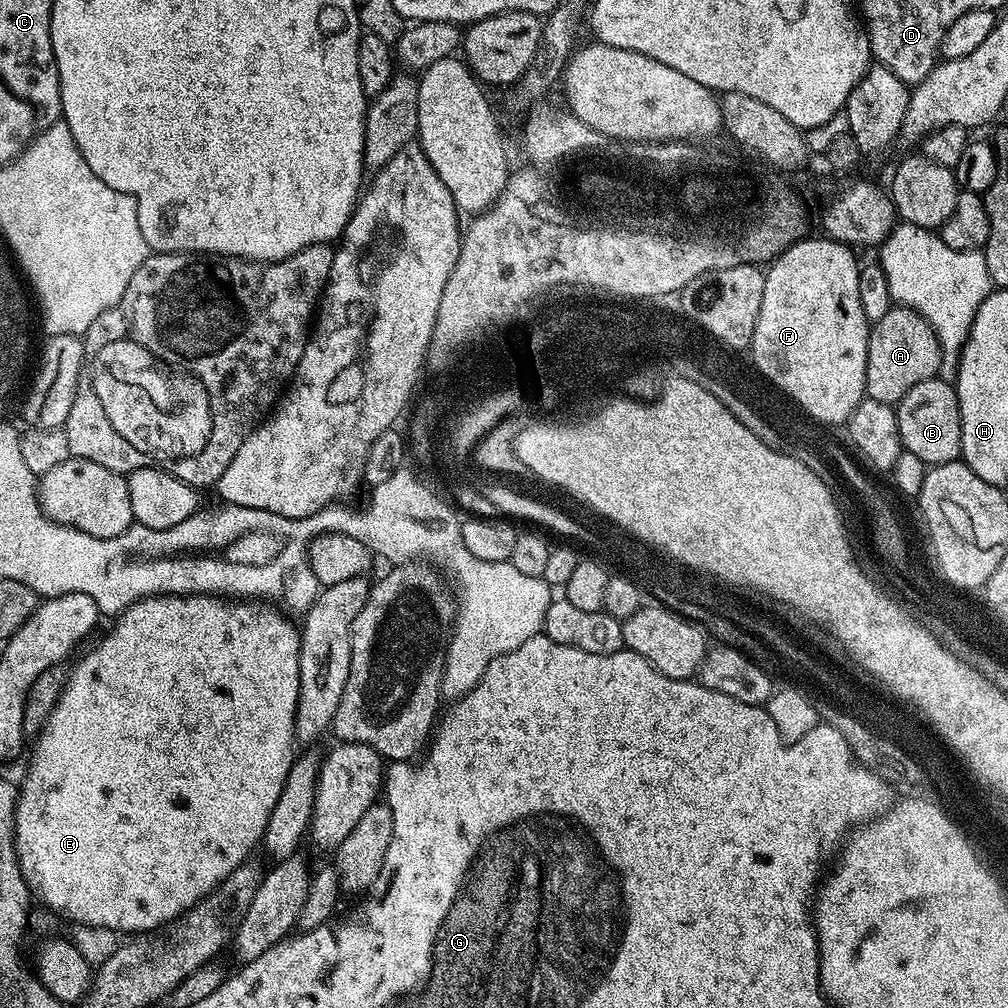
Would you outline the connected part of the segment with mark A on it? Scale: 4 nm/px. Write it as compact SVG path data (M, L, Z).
M894 306L888 311L886 318L871 325L864 383L867 399L895 406L906 394L906 390L910 390L910 386L918 386L918 382L933 379L940 371L940 343L932 327L918 312Z

